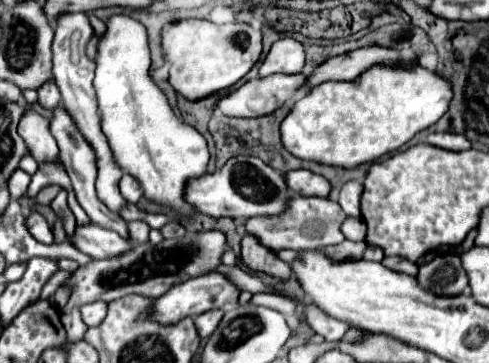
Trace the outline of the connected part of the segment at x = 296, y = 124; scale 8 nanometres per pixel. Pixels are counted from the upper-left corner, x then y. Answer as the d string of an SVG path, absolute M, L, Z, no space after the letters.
M418 63L414 65L372 65L354 81L326 81L310 89L282 121L284 147L308 161L334 165L334 167L356 167L374 161L386 153L392 153L406 145L418 131L432 127L450 107L452 83Z

